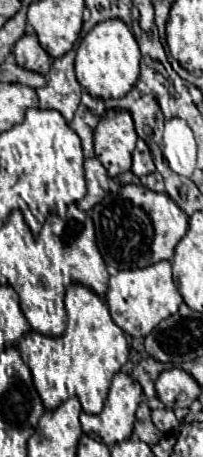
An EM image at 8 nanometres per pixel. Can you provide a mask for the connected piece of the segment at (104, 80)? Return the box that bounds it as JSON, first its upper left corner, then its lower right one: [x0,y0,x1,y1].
[75,19,139,97]

